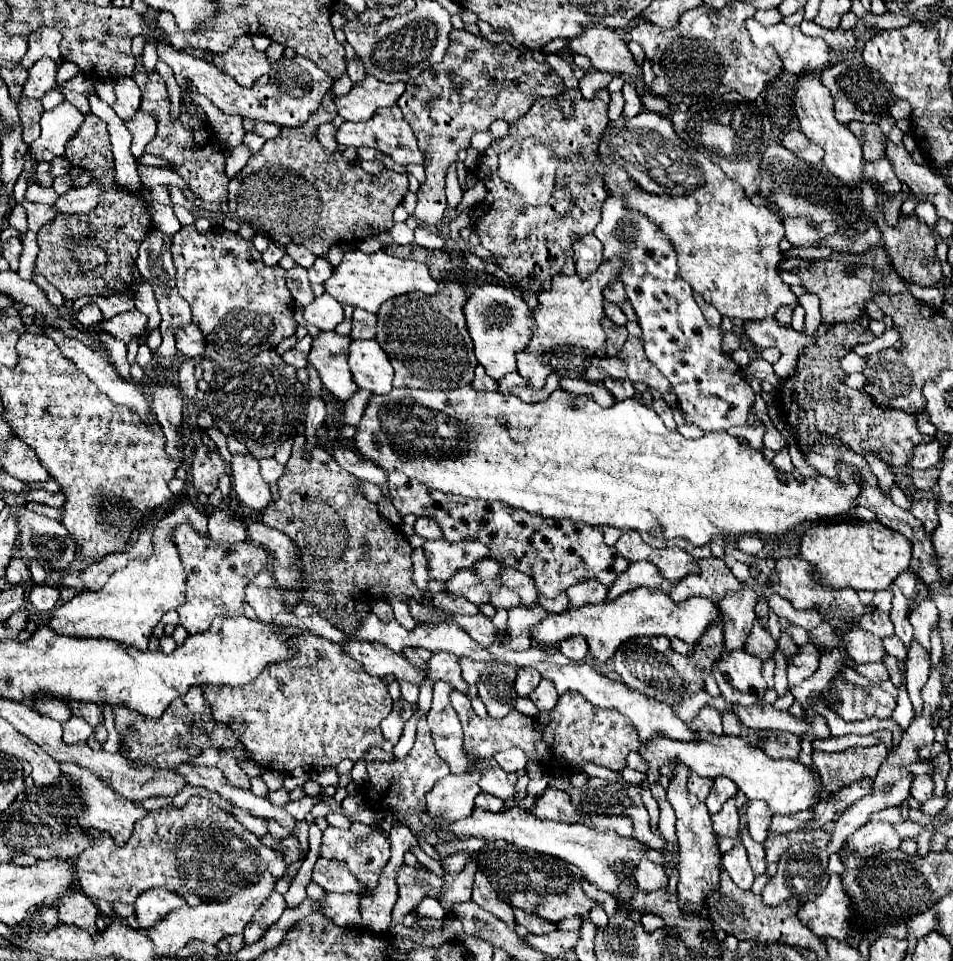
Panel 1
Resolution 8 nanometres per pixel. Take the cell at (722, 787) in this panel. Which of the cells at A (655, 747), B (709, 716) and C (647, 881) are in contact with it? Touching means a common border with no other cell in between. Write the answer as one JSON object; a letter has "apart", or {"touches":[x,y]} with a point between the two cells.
{"A":{"touches":[728,778]},"B":"apart","C":"apart"}

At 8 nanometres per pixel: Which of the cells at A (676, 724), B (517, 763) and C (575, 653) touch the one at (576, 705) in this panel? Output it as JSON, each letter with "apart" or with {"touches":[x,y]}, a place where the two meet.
{"A":{"touches":[608,708]},"B":{"touches":[511,748]},"C":"apart"}

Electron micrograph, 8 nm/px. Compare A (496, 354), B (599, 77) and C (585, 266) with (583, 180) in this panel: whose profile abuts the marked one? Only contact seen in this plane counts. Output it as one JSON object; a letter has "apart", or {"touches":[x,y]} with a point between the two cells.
{"A":{"touches":[515,289]},"B":{"touches":[594,93]},"C":{"touches":[573,252]}}

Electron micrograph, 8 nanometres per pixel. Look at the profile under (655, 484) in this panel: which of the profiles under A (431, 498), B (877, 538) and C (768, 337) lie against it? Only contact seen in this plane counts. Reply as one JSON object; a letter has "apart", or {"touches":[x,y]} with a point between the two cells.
{"A":{"touches":[492,501]},"B":{"touches":[818,521]},"C":"apart"}

